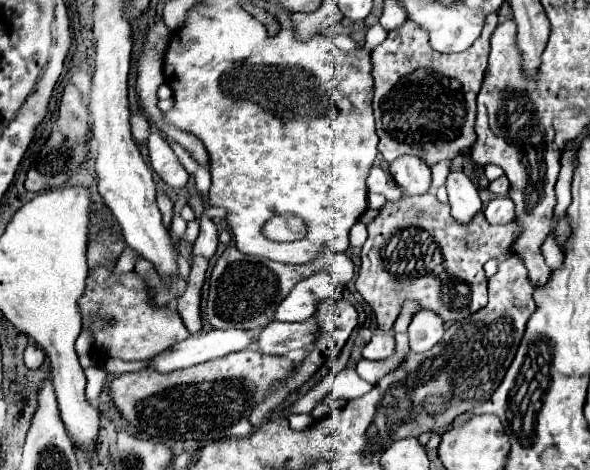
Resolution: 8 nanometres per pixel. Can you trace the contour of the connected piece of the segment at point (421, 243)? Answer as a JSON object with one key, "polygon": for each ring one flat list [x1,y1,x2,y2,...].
{"polygon":[[425,194,425,196,401,196,397,202,385,202,385,204,379,208,379,214,367,224,367,230,369,230,369,238,367,238,367,242,363,244,363,250,361,250,361,268,359,268,359,276,357,276,357,280,355,280,355,288,357,288,357,292,365,298,365,302,373,308,375,318,377,318,377,326,379,326,383,332,391,332,391,330,393,330,393,324,395,324,395,320,397,320,397,316,399,316,399,312,401,312,401,308,403,308,403,304,405,304,407,300,415,300,415,302,419,304,417,312,419,312,419,310,431,310,431,312,435,312,435,314,443,320,445,326,449,326,449,324,453,324,453,322,457,322,457,320,469,318,471,314,475,314,477,310,481,310,481,308,487,304,487,276,485,276,483,264,485,264,487,260,491,260,491,258,499,258,499,256,511,254,511,246,513,246,515,236,517,236,513,224,491,226,491,224,483,218,483,212,479,212,479,214,473,218,473,222,469,222,469,224,459,224,459,222,455,222,455,220,451,218,451,214,449,214,449,204,439,202,433,194]]}

